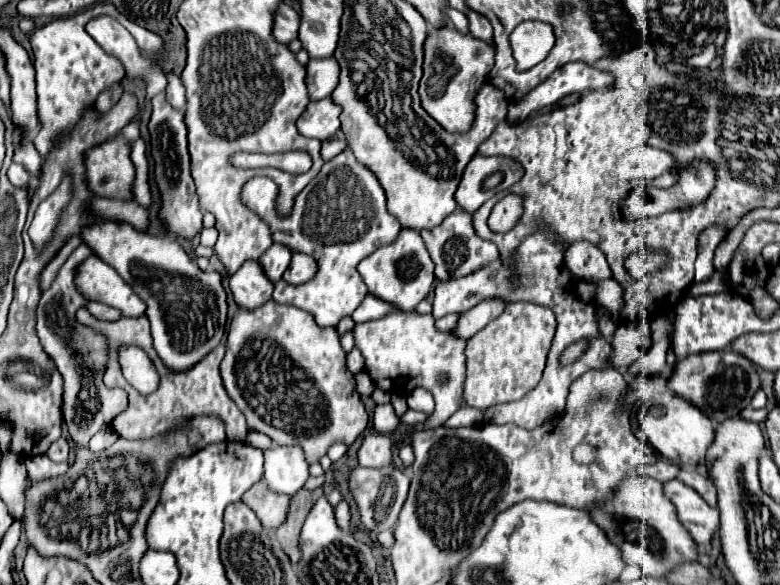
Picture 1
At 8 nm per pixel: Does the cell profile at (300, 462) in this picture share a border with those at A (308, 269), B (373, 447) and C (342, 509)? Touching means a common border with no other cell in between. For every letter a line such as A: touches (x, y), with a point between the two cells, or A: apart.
A: apart
B: apart
C: apart

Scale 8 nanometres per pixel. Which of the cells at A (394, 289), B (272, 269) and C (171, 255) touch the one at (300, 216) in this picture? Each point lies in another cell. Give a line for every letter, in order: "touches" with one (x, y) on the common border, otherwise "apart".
A: touches (369, 255)
B: touches (284, 245)
C: apart

